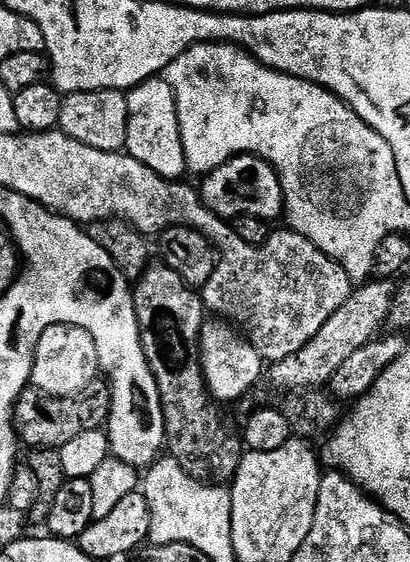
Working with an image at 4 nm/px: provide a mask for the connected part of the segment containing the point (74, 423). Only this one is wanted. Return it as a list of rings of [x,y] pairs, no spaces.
[[[96,378],[86,385],[86,389],[79,390],[68,397],[50,397],[35,389],[24,391],[16,402],[16,433],[21,444],[28,449],[50,449],[59,451],[69,444],[74,437],[90,430],[101,430],[108,422],[112,391],[103,378]]]

